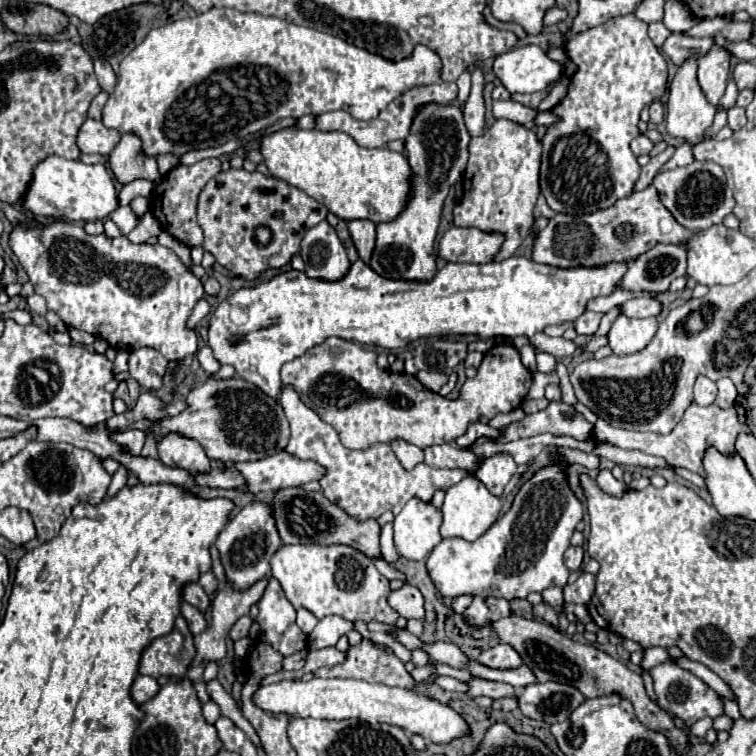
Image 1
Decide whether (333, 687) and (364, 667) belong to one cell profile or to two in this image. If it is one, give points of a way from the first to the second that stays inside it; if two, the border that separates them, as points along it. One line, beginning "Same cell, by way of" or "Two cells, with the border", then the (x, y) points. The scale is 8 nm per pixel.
Two cells, with the border (315, 677), (320, 677), (323, 679), (355, 678), (358, 680), (365, 680), (366, 682), (382, 683), (386, 684), (386, 686), (393, 686), (410, 690)

